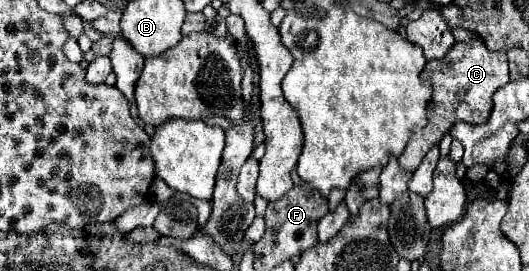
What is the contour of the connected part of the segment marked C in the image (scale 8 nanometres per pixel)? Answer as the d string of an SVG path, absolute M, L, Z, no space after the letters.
M471 39L463 43L455 43L443 59L427 61L425 71L433 85L433 99L427 105L427 125L423 129L415 129L403 155L399 157L399 165L403 171L415 171L427 151L433 145L439 145L443 135L457 123L465 121L471 125L485 123L489 119L493 107L493 93L509 83L507 55L505 51L489 51L483 39Z

